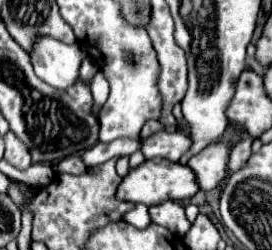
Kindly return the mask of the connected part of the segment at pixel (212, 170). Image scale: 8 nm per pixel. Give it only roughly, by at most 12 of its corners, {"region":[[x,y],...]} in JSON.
{"region":[[232,142],[206,146],[188,166],[200,190],[216,188],[224,178]]}

